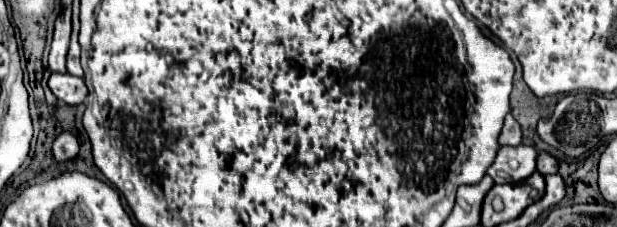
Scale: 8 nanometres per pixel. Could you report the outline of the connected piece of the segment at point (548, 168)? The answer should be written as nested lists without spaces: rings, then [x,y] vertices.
[[[539,152],[537,156],[537,172],[545,174],[555,174],[559,168],[559,162],[549,154],[549,152]]]

